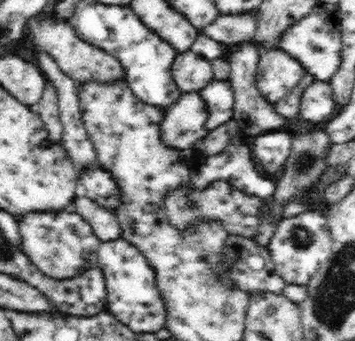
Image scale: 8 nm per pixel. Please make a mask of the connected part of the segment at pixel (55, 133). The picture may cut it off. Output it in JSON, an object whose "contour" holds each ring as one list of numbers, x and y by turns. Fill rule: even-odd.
{"contour":[[48,82,43,90,42,98,33,105,29,105,34,112,41,116,45,130,51,141,59,142,62,139,63,125,59,117,59,106,56,87]]}

